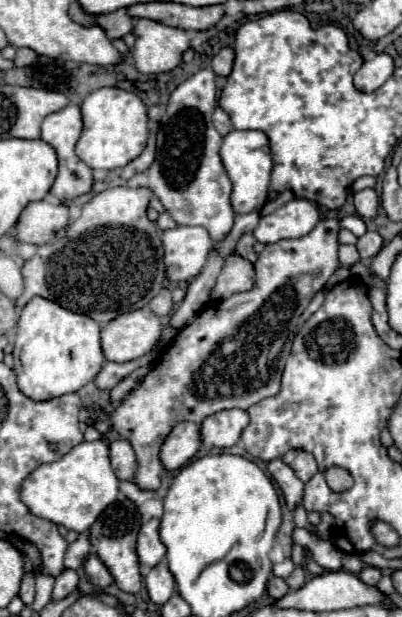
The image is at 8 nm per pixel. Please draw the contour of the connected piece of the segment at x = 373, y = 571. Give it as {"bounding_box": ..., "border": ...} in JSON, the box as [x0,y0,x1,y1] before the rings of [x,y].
{"bounding_box":[360,567,382,587],"border":[[[364,567],[362,573],[360,573],[360,579],[362,579],[366,585],[372,585],[372,587],[380,581],[380,577],[382,577],[382,571],[376,569],[376,567]]]}

